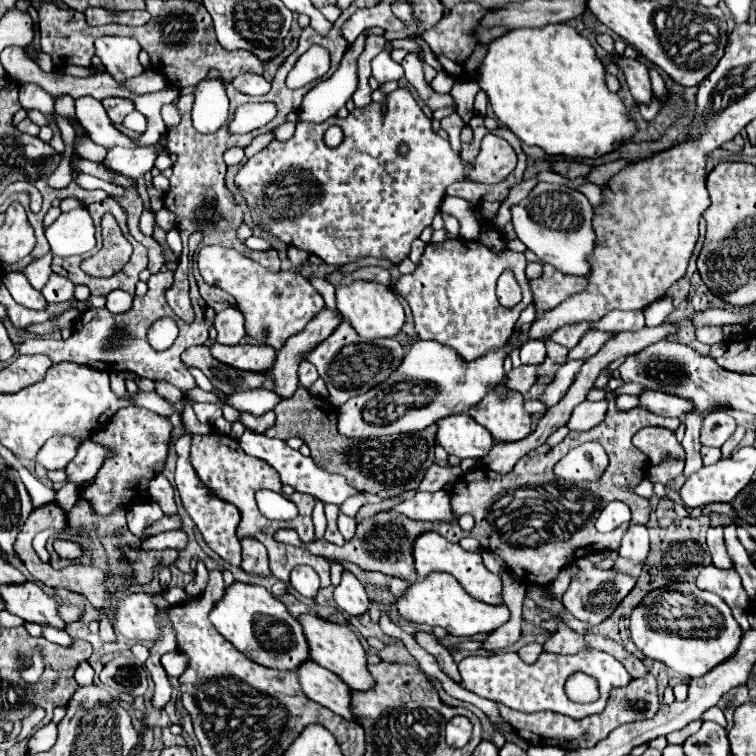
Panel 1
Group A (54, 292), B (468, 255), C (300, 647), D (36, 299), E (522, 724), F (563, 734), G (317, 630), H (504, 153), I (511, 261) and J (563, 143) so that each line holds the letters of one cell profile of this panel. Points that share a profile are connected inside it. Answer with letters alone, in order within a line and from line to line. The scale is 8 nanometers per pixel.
A
B I
C
D
E F
G
H
J

